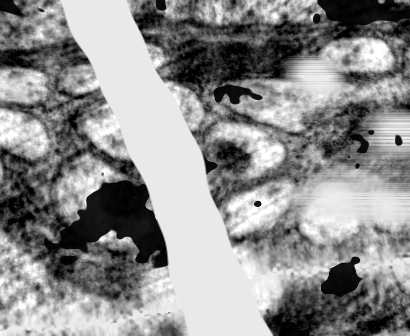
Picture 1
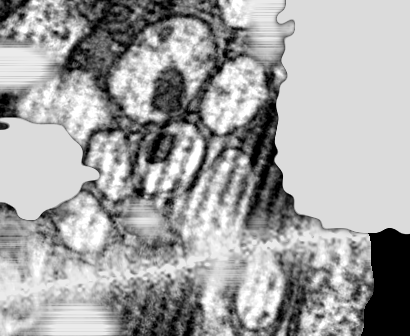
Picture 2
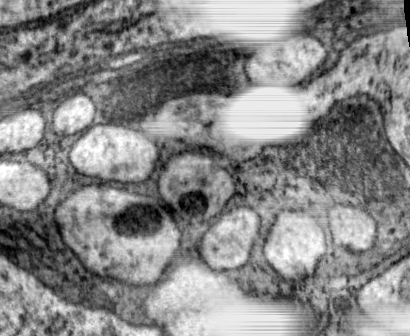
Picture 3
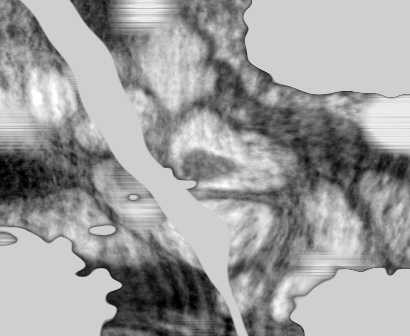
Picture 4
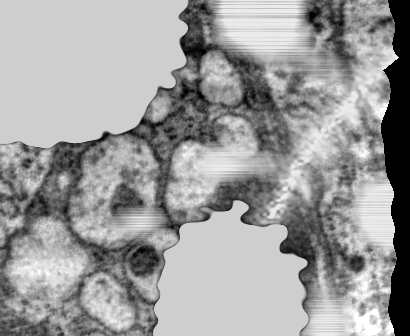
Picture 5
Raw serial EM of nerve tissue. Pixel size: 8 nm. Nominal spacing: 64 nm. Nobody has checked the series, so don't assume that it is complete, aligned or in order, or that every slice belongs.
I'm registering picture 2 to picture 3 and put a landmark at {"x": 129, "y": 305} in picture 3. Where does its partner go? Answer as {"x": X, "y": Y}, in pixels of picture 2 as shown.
{"x": 95, "y": 56}

